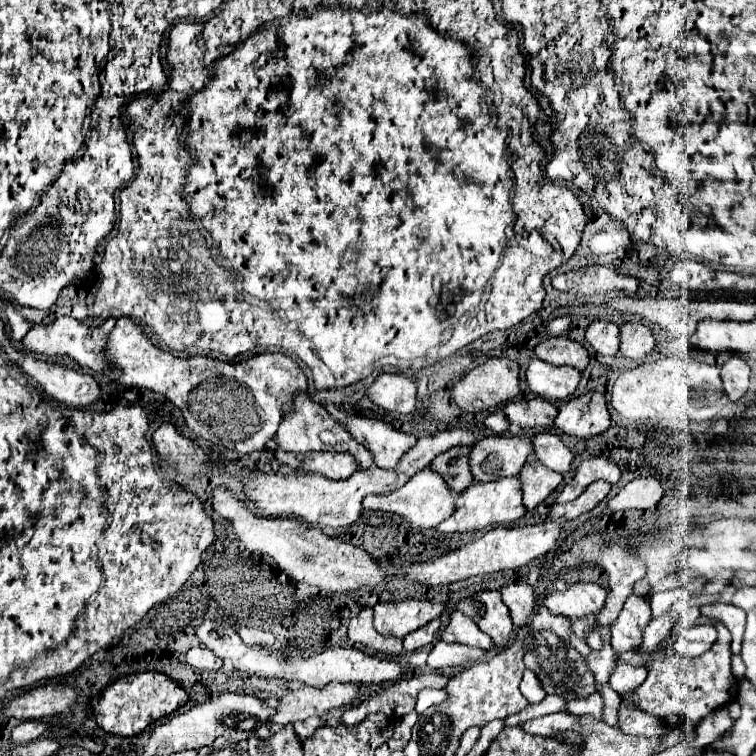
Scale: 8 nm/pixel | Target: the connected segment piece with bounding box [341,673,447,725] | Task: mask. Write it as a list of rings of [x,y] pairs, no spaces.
[[[425,673],[425,675],[413,675],[403,677],[389,687],[381,687],[377,693],[371,693],[365,701],[359,705],[353,705],[343,711],[341,723],[345,725],[357,725],[371,713],[385,713],[391,721],[403,717],[405,713],[415,709],[417,693],[425,687],[443,689],[447,683],[447,677],[441,673]]]

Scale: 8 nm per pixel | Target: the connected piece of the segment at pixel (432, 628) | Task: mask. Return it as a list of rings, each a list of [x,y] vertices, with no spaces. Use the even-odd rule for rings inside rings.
[[[435,619],[435,621],[431,621],[431,625],[423,625],[423,629],[417,629],[415,633],[407,633],[407,637],[403,637],[405,651],[411,653],[411,651],[417,651],[417,649],[433,643],[439,625],[441,625],[441,621]]]

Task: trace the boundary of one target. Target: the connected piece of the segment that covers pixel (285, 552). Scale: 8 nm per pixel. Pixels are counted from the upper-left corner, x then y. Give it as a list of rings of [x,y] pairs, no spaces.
[[[225,487],[213,489],[213,509],[233,523],[239,541],[249,551],[273,557],[281,569],[285,569],[287,573],[291,573],[291,577],[295,577],[295,581],[303,581],[305,584],[316,586],[328,593],[349,592],[351,589],[357,589],[359,585],[377,587],[385,579],[391,581],[381,571],[381,567],[369,557],[369,553],[363,551],[361,547],[327,537],[319,529],[307,527],[305,523],[301,523],[297,519],[257,517],[245,507],[243,501],[239,501]]]

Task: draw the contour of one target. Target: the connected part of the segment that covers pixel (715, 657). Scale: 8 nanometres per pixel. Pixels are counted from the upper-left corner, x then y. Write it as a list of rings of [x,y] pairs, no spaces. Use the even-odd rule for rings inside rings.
[[[690,615],[690,624],[681,624],[681,626],[674,624],[669,642],[663,641],[645,661],[647,679],[633,693],[625,695],[629,703],[633,703],[635,707],[639,707],[649,715],[655,715],[663,723],[679,721],[679,717],[683,715],[691,725],[697,725],[705,715],[709,715],[717,707],[731,703],[737,697],[739,683],[731,673],[731,635],[723,623],[717,623],[719,639],[703,655],[689,657],[689,655],[679,655],[673,649],[673,643],[681,631],[687,631],[699,625],[713,625],[717,631],[715,623],[701,615]]]

